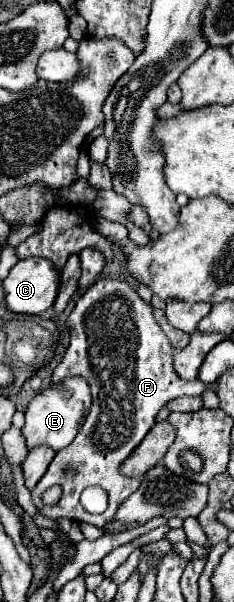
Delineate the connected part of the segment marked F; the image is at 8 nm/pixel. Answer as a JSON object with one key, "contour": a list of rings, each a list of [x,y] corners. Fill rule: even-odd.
{"contour":[[[99,279],[77,301],[67,325],[71,329],[71,345],[53,371],[53,383],[67,375],[85,377],[91,387],[93,405],[73,443],[57,453],[47,473],[31,489],[31,499],[39,513],[49,519],[67,517],[77,523],[103,527],[113,521],[117,507],[141,485],[141,479],[125,477],[121,473],[121,463],[155,425],[159,409],[179,395],[203,395],[207,389],[217,393],[217,383],[205,385],[201,381],[183,381],[175,373],[175,349],[159,329],[153,317],[153,307],[125,281]],[[53,485],[61,485],[63,497],[57,505],[47,507],[41,501],[41,493]],[[91,485],[99,485],[109,493],[109,507],[101,515],[87,513],[79,503],[81,491]]]}

